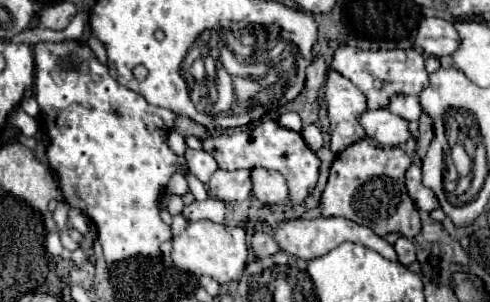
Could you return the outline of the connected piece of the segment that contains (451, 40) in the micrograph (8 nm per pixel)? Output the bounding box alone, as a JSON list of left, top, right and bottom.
[415,17,457,57]

